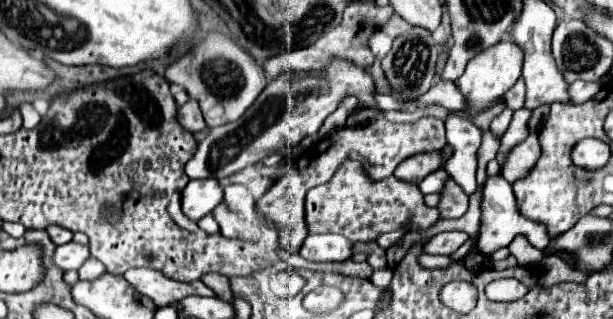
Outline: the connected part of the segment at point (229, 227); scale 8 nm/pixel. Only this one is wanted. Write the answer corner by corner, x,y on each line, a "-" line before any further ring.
223,202
217,206
217,210
213,212
213,216
215,216
215,220
219,222
223,236
227,236
227,238
239,238
239,240
248,239
254,242
259,240
259,228
247,224
247,222
241,220
235,212
227,210
227,206
225,206

